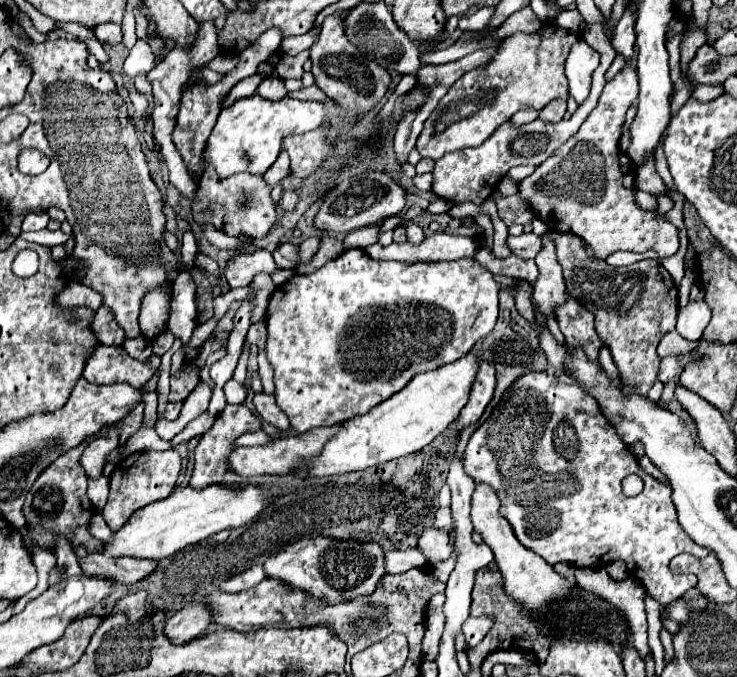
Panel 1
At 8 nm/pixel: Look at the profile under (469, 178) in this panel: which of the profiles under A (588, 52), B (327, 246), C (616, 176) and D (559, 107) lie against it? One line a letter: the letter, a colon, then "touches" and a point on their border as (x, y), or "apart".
A: touches (594, 69)
B: apart
C: touches (578, 127)
D: touches (550, 122)

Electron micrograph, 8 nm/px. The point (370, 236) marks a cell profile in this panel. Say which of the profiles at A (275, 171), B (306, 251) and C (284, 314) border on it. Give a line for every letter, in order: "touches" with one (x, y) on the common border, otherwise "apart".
A: apart
B: apart
C: touches (354, 248)

